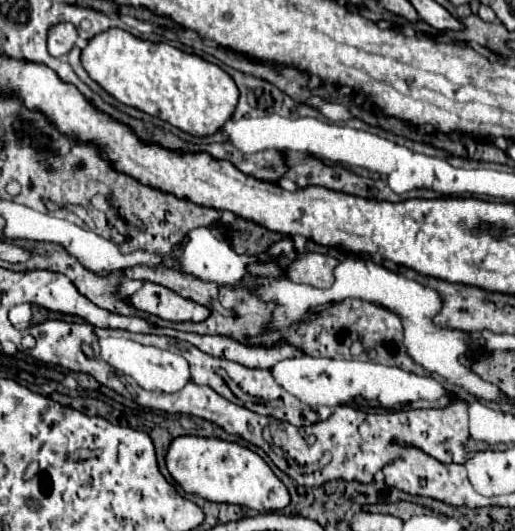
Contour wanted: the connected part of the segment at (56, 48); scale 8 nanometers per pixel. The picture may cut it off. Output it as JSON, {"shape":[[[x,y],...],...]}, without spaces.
{"shape":[[[63,22],[53,26],[49,32],[49,54],[55,58],[67,56],[69,50],[75,46],[77,38],[77,28],[73,28],[73,24]]]}

